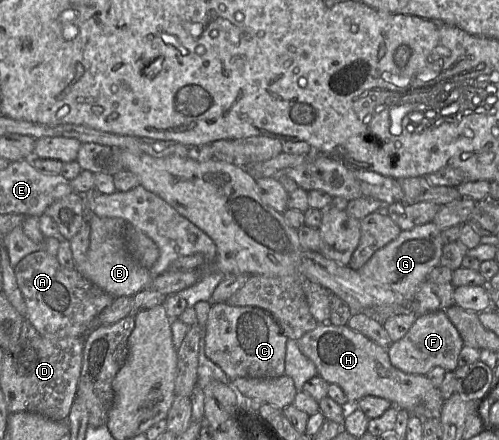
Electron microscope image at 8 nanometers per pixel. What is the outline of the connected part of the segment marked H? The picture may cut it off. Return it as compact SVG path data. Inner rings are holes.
M320 323L298 339L297 345L315 364L318 375L328 384L337 384L343 389L349 407L356 405L365 396L376 396L422 419L440 419L444 404L440 389L436 388L426 375L407 374L395 368L391 364L387 349L347 325Z

